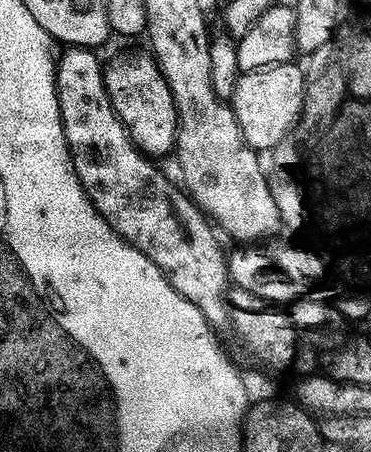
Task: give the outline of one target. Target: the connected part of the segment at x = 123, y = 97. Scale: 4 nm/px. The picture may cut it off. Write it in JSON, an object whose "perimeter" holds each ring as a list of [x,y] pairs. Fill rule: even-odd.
{"perimeter":[[[149,53],[122,54],[105,63],[102,80],[110,107],[126,125],[134,145],[147,156],[166,154],[175,149],[178,140],[176,104],[157,62]]]}

